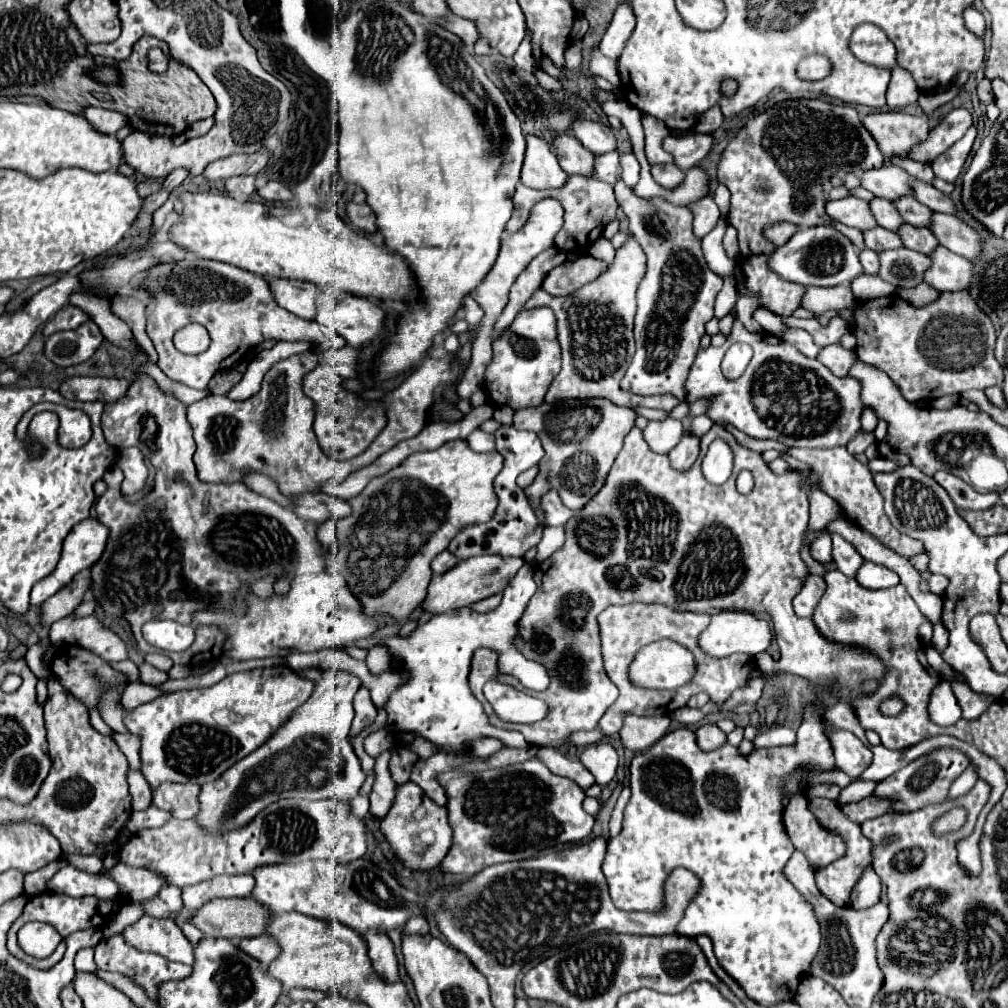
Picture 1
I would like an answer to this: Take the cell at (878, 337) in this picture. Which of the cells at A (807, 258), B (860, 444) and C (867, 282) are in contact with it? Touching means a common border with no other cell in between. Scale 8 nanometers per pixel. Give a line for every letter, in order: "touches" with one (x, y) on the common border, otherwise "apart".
A: touches (826, 286)
B: apart
C: touches (869, 298)

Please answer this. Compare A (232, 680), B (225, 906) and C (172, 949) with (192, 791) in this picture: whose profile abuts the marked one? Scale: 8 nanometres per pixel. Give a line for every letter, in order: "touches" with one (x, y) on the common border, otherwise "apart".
A: touches (177, 782)
B: apart
C: apart

